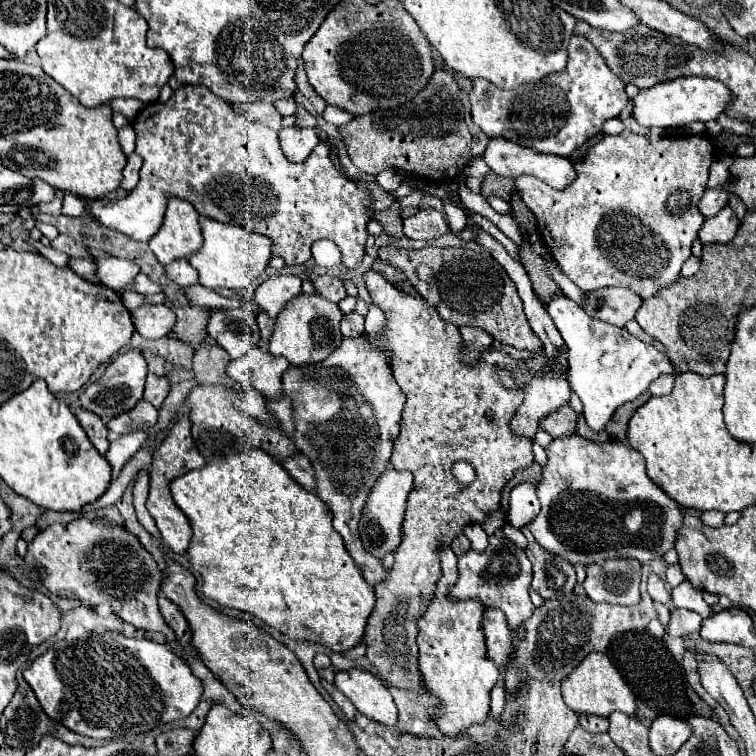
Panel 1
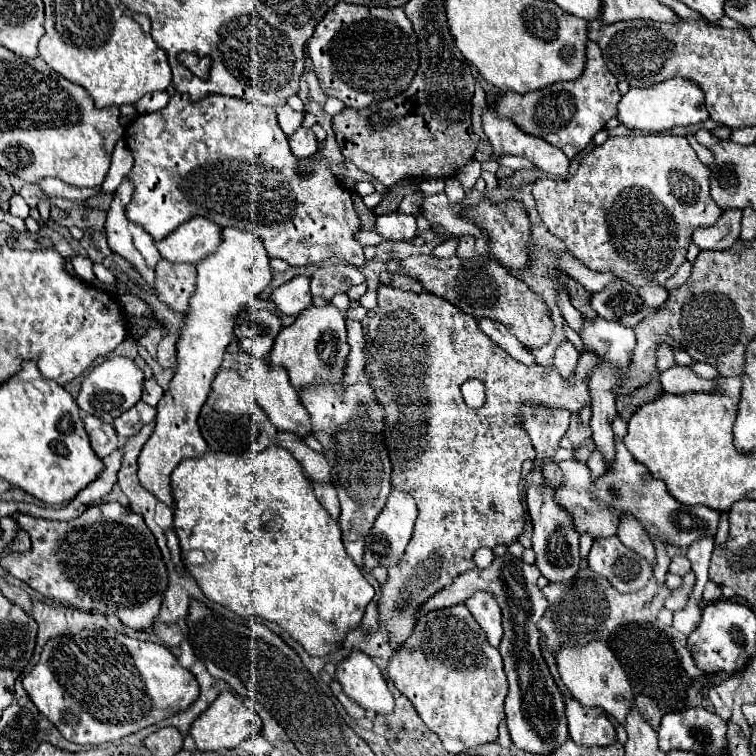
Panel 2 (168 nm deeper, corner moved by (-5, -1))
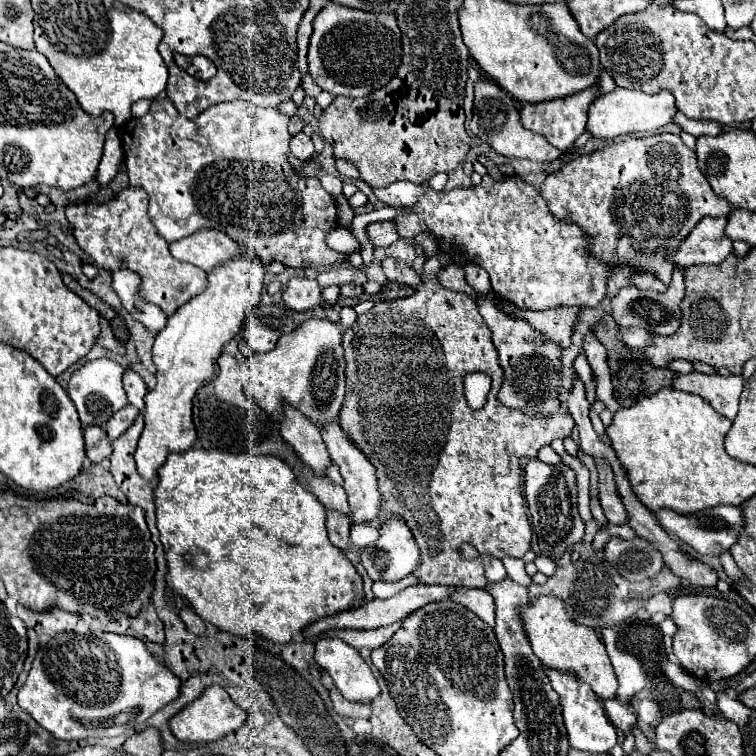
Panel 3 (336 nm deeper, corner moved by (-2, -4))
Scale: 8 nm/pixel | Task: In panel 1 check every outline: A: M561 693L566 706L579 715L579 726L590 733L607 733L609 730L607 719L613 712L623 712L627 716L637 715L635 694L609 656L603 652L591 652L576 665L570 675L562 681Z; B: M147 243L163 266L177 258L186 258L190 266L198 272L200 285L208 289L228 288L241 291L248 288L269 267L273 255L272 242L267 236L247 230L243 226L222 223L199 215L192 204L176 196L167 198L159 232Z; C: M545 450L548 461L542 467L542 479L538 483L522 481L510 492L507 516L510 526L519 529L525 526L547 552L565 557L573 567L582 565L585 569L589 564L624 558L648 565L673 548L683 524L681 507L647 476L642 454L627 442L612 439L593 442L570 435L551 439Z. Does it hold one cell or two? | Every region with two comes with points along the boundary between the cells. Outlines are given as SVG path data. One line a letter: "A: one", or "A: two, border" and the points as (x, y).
A: two, border (579, 715), (582, 713), (595, 714), (607, 718)
B: two, border (199, 215), (198, 224), (202, 243), (187, 259)
C: two, border (535, 483), (535, 493), (540, 507), (537, 513), (523, 525)

